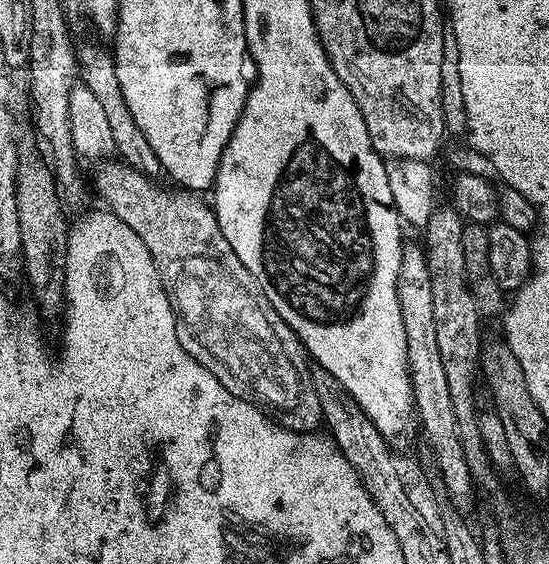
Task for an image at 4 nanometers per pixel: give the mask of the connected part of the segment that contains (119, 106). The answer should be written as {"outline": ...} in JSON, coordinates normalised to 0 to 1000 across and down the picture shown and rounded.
{"outline":[[[160,76],[153,85],[148,82],[140,89],[138,110],[144,138],[164,158],[164,165],[171,165],[171,172],[179,172],[186,195],[193,199],[217,280],[260,305],[262,310],[290,312],[295,298],[288,285],[288,271],[281,271],[281,264],[273,264],[273,250],[266,250],[266,236],[259,236],[259,229],[251,229],[251,220],[246,218],[237,191],[230,186],[230,172],[222,172],[222,151],[215,151],[215,129],[206,96],[199,89],[193,92],[186,85]]]}

